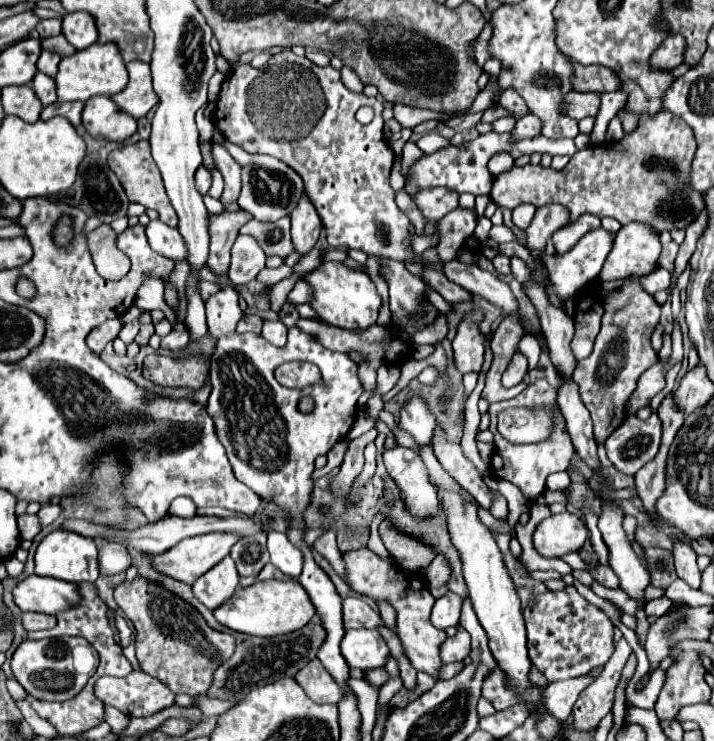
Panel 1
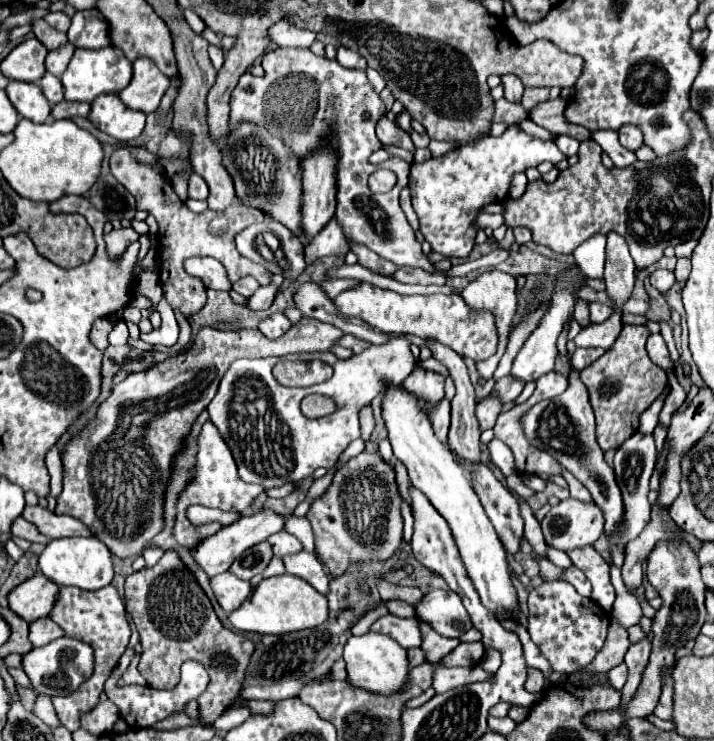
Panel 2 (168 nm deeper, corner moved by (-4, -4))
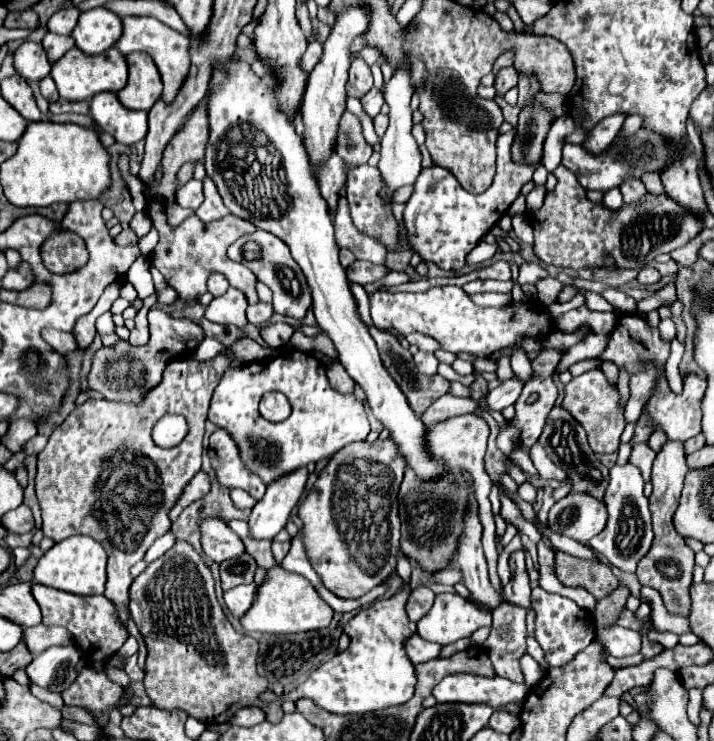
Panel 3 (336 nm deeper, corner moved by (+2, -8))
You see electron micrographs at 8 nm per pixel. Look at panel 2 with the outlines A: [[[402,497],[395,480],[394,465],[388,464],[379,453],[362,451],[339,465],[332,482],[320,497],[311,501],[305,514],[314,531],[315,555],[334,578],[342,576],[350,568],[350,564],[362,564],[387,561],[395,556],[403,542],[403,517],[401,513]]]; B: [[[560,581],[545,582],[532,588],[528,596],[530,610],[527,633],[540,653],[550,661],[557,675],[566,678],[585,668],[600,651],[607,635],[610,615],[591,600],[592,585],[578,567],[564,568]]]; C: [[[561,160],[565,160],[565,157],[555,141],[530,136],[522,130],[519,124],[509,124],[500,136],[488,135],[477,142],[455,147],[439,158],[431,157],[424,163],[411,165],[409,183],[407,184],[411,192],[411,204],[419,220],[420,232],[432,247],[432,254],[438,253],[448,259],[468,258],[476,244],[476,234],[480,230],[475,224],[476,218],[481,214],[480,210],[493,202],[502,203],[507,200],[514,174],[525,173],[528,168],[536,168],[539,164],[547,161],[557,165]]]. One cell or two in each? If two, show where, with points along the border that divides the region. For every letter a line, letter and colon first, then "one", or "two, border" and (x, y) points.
A: one
B: two, border (560, 581), (568, 582), (582, 595), (590, 597)
C: one

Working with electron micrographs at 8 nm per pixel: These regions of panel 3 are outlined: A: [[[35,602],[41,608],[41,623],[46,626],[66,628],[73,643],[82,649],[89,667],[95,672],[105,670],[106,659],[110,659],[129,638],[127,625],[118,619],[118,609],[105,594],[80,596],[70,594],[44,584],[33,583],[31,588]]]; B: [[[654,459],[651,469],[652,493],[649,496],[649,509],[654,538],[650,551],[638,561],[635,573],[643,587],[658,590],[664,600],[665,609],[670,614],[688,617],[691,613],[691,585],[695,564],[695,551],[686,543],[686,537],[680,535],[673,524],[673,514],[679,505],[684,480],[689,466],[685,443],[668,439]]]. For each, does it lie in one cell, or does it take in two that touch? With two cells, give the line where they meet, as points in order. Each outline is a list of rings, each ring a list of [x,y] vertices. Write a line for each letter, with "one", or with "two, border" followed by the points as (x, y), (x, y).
A: one
B: one

